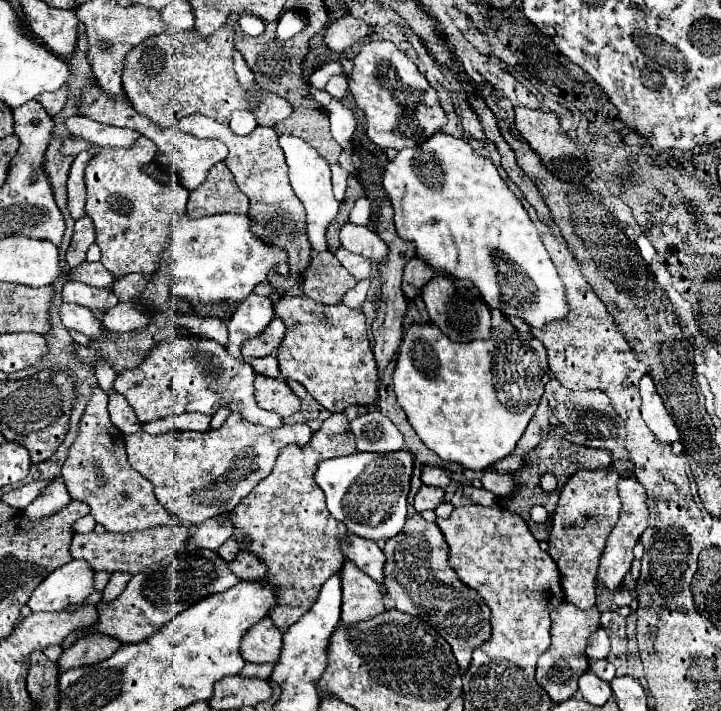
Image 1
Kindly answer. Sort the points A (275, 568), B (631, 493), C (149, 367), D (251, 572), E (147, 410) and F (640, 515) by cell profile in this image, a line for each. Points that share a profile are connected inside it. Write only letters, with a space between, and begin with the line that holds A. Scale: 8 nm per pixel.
A
B F
C E
D

